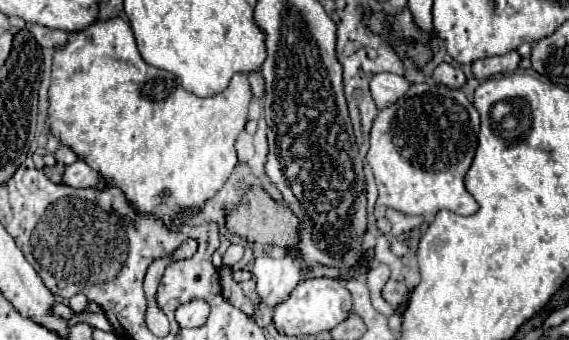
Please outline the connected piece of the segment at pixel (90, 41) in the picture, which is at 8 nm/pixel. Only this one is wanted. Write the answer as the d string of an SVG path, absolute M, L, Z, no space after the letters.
M114 17L114 19L106 19L106 21L96 21L94 25L86 27L84 31L78 31L74 35L74 39L64 45L62 49L58 49L54 53L54 61L52 61L52 83L50 83L50 89L48 89L48 101L50 101L50 109L48 109L48 125L50 125L50 131L52 135L56 135L62 143L70 145L72 151L82 159L86 161L92 169L96 169L102 179L106 181L106 185L116 185L124 191L124 195L130 199L130 203L138 209L138 211L148 211L148 213L154 213L162 219L168 219L168 217L178 217L182 211L186 209L196 209L196 207L202 207L210 197L214 197L222 185L226 183L226 179L234 173L234 167L236 167L236 149L234 149L234 143L236 143L236 137L240 135L240 131L244 129L246 121L248 121L248 103L252 101L252 89L250 89L250 83L248 83L248 75L246 73L236 73L228 85L226 91L222 93L216 93L216 95L210 95L210 97L196 97L192 93L188 93L176 75L168 73L168 71L162 71L162 69L156 69L156 67L150 67L148 63L144 63L144 59L140 57L138 49L136 49L136 43L134 43L134 35L128 33L128 23Z

